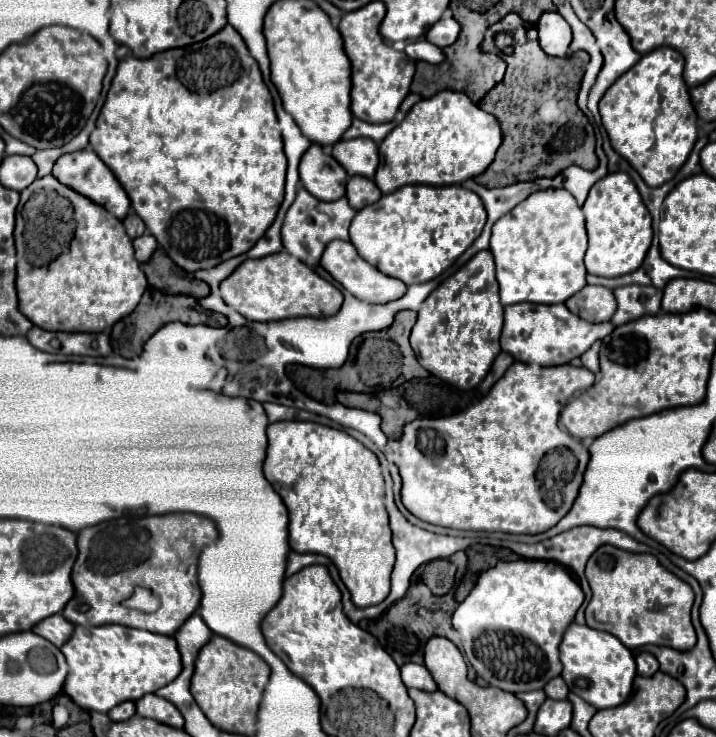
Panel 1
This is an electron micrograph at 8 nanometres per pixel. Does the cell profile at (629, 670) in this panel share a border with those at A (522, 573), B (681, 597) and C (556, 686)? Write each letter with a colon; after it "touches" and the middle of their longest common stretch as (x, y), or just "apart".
A: touches (559, 646)
B: touches (611, 635)
C: touches (565, 683)

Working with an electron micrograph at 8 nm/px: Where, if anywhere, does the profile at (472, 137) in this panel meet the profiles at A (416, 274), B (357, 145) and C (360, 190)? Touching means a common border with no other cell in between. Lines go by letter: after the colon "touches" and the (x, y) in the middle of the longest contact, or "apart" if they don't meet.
A: touches (422, 183)
B: touches (378, 161)
C: touches (377, 186)

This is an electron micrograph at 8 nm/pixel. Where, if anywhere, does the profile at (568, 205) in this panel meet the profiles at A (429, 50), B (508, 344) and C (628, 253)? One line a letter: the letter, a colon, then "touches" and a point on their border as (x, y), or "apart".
A: apart
B: touches (535, 303)
C: touches (587, 239)

